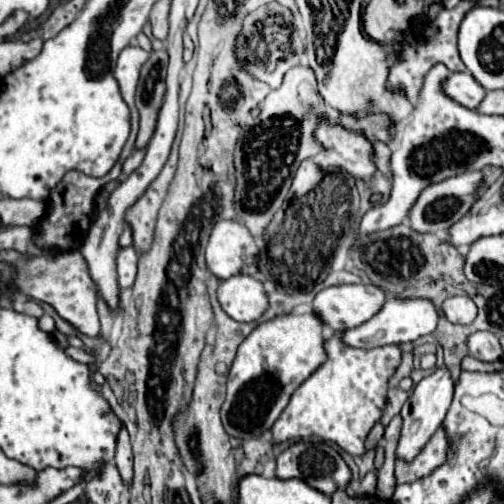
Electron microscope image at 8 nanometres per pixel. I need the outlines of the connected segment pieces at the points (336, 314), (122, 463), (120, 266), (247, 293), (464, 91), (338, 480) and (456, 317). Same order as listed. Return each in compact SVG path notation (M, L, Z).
M333 285L319 291L313 299L313 311L331 331L345 331L369 321L385 303L385 293L379 287Z
M121 427L119 441L117 441L117 453L115 453L115 467L127 487L131 487L133 481L133 455L131 455L131 445L129 445L129 435L125 427Z
M121 247L119 257L117 257L117 275L119 275L119 285L123 289L133 287L135 277L137 277L137 261L139 255L133 247Z
M235 275L221 281L217 299L221 309L235 321L257 321L269 305L263 283L251 275Z
M469 71L449 73L449 77L441 83L441 89L447 97L451 97L453 101L467 109L477 109L477 105L485 97L483 87L477 83L477 79L473 79Z
M299 441L293 443L289 449L285 449L279 457L277 457L277 477L279 479L301 479L307 485L311 485L313 489L325 493L325 495L333 495L333 491L337 489L345 489L351 481L351 469L347 467L347 463L341 459L341 455L327 443L323 441Z
M465 297L465 299L459 299L459 301L455 301L455 299L449 299L447 303L445 303L445 317L451 321L451 323L465 323L465 325L469 325L469 323L473 323L475 321L475 315L477 315L477 305L469 299L469 297Z

